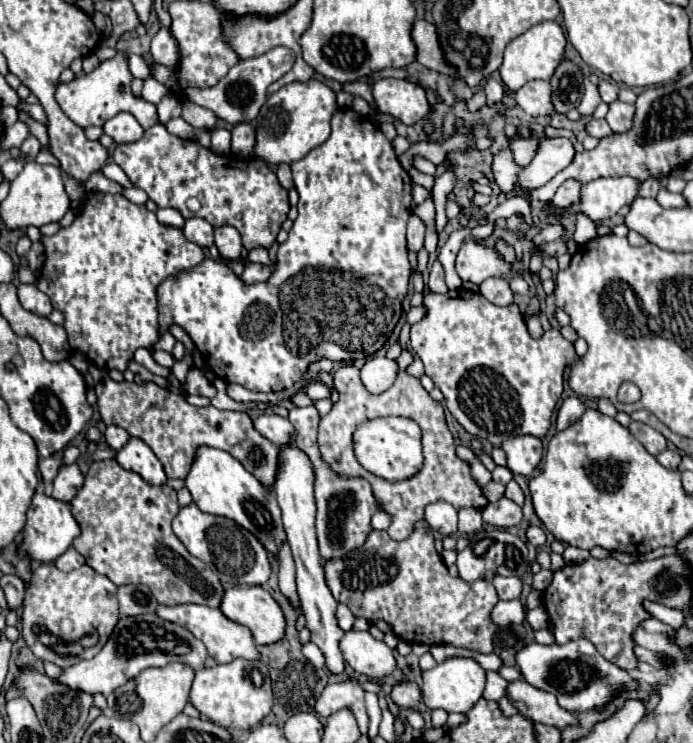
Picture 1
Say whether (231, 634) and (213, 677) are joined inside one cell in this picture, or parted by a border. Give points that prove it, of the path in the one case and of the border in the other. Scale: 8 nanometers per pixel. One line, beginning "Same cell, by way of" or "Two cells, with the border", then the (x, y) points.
Two cells, with the border (218, 663), (226, 664), (235, 660), (235, 658), (246, 658), (247, 660), (260, 659)

